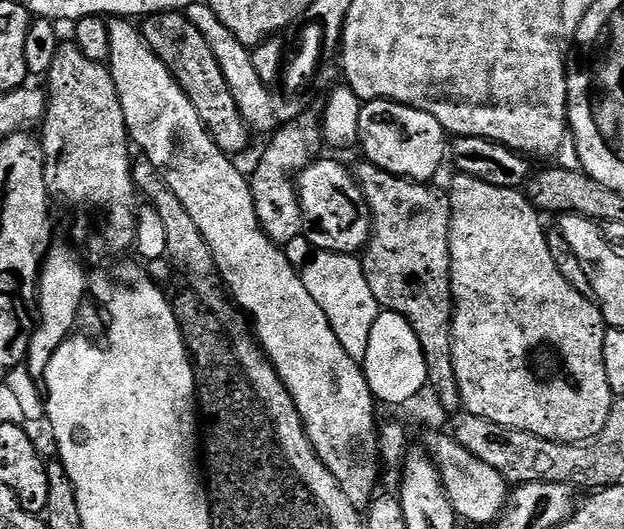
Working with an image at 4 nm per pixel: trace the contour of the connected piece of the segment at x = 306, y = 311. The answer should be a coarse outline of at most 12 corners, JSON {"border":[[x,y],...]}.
{"border":[[129,18],[130,141],[191,214],[323,466],[378,491],[362,365],[262,230],[250,177]]}

